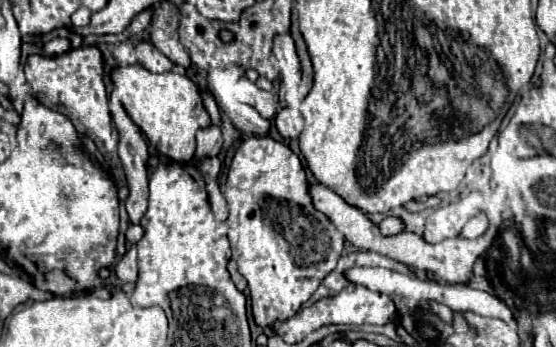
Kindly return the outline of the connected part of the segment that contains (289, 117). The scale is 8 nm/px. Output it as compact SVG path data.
M280 109L274 117L274 125L284 139L296 139L304 127L304 119L296 109Z

